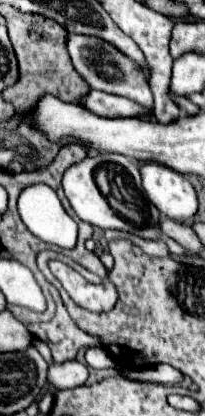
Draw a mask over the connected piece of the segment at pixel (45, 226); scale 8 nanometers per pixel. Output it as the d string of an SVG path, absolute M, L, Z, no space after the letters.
M29 185L19 195L19 215L27 229L45 243L73 249L77 223L65 213L57 193L47 185Z

